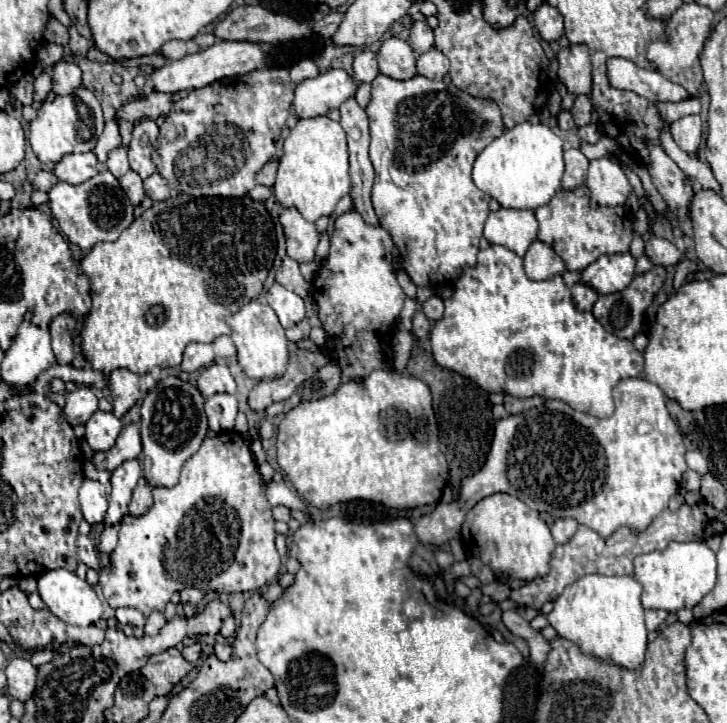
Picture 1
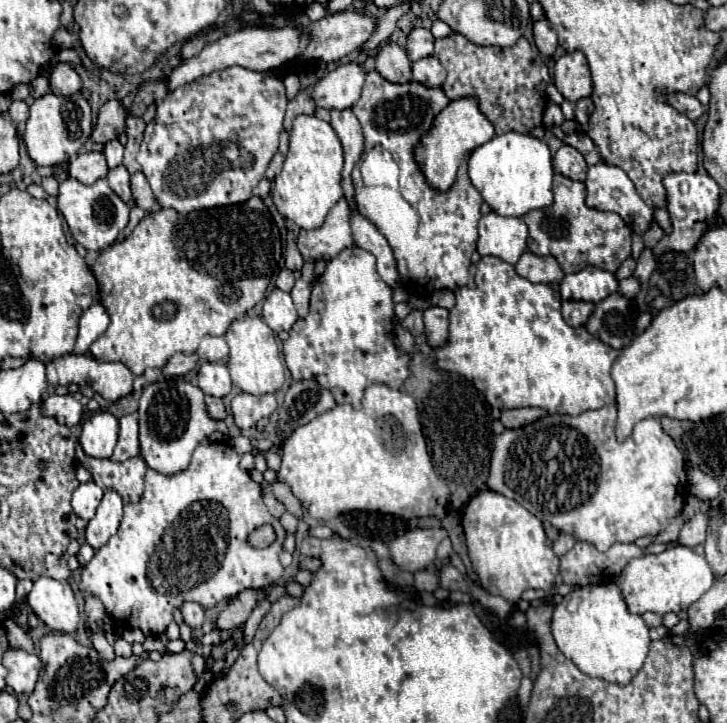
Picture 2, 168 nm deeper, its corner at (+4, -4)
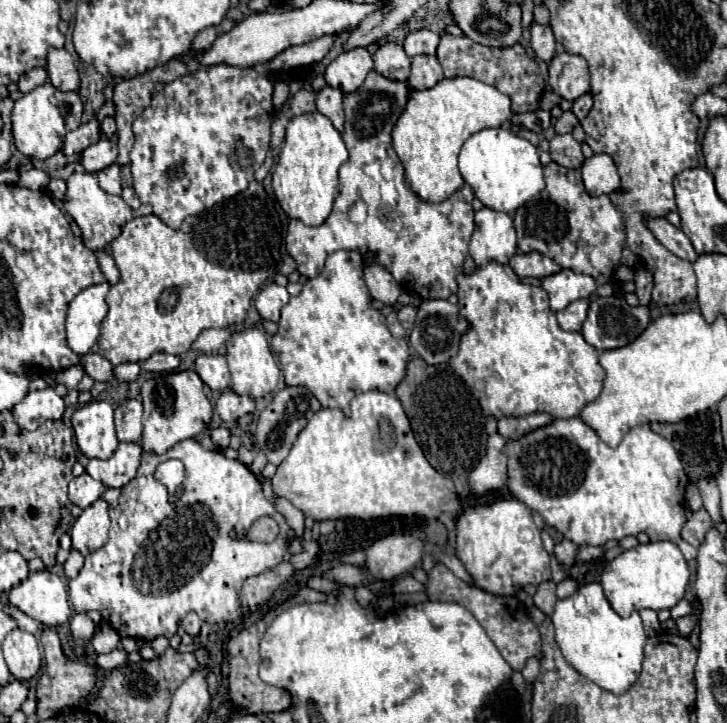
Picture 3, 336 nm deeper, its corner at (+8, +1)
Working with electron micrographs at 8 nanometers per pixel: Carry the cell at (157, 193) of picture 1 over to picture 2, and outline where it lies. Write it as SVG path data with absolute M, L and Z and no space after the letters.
M136 172L136 174L130 176L130 188L132 188L132 198L134 198L136 206L140 206L142 210L148 212L148 210L156 204L154 194L152 194L152 190L150 190L150 184L148 184L148 180L144 178L142 172Z

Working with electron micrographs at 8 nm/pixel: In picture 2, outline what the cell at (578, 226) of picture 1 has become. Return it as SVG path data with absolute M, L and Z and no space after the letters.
M554 174L554 202L522 216L528 226L528 250L536 256L552 254L566 274L580 272L586 266L604 266L616 272L632 252L632 230L614 212L600 212L584 204L584 182Z

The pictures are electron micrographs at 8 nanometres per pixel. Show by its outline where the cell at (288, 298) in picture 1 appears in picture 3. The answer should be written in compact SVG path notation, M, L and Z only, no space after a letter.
M270 283L266 287L260 289L258 297L256 297L256 309L260 313L262 319L268 319L268 321L274 321L278 323L280 319L280 309L288 303L290 295L286 291L286 287L280 287L276 283Z

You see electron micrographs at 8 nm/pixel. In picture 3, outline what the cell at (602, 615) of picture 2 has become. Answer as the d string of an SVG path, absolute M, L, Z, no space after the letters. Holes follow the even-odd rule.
M586 583L572 597L560 599L552 613L552 623L556 629L556 643L564 653L564 659L602 689L620 695L628 691L640 675L642 649L646 643L640 615L634 613L630 617L620 617L610 607L600 583ZM574 605L580 613L572 611Z

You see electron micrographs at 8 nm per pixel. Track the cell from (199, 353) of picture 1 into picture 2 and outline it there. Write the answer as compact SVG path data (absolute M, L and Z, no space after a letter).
M174 354L164 366L162 366L162 374L166 376L184 376L188 374L198 362L198 354Z

